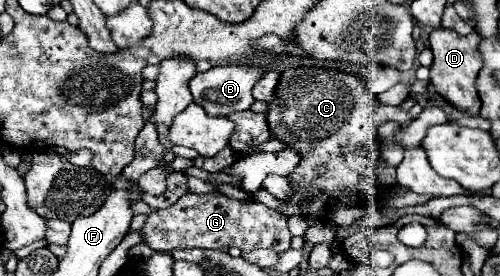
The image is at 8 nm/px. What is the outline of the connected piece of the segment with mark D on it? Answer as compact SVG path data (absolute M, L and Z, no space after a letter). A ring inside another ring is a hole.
M440 28L430 34L430 50L434 52L434 64L430 68L430 82L434 84L436 92L444 100L448 100L452 106L456 106L458 110L470 116L480 114L480 98L474 86L476 76L482 68L482 56L478 52L478 42L480 42L480 36L476 32L468 36L460 36L458 32Z

